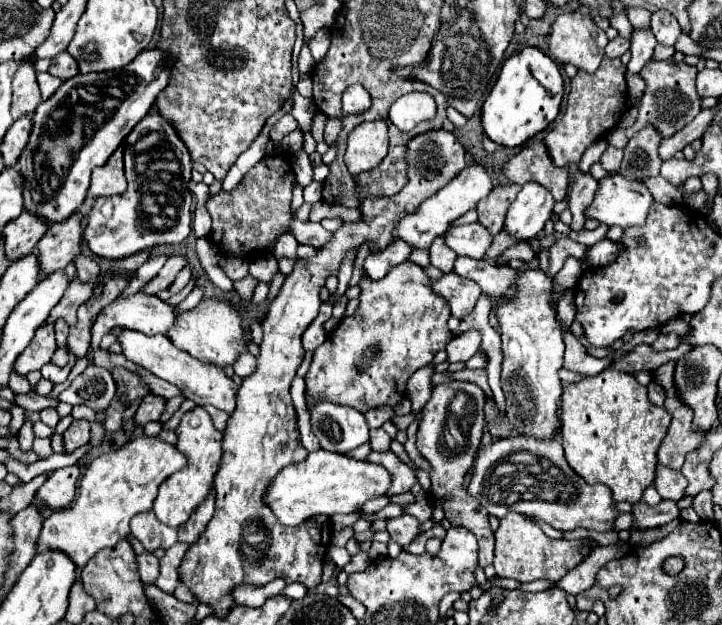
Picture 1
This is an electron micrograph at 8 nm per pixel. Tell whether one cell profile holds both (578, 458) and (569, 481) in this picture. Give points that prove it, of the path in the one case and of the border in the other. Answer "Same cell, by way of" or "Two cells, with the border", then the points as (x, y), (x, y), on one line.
Two cells, with the border (559, 434), (567, 464), (570, 464), (571, 468), (587, 484), (599, 483), (608, 486), (611, 489), (614, 503)

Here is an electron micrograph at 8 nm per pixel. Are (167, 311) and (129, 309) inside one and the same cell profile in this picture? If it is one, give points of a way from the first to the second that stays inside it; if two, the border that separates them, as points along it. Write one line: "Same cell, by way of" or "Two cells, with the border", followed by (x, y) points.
Same cell, by way of (148, 319)

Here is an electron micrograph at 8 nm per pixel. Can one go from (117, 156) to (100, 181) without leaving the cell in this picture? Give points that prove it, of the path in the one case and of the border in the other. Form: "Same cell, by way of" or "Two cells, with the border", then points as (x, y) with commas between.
Same cell, by way of (110, 169)

